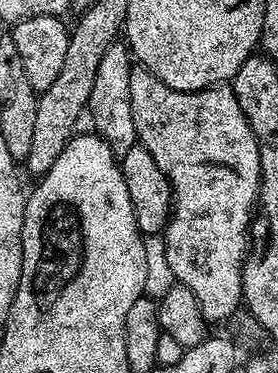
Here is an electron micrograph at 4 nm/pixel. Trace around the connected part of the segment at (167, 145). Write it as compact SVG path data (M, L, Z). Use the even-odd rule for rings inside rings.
M143 67L133 68L132 74L130 75L130 107L134 110L134 127L136 128L136 135L139 144L146 147L146 151L150 151L150 155L154 159L154 163L158 163L158 167L168 176L168 182L172 184L172 200L174 202L172 206L172 216L168 218L168 227L164 230L162 237L164 242L164 250L166 251L166 261L170 263L170 271L172 272L173 278L179 284L190 287L190 291L194 291L194 299L198 299L198 307L202 311L205 321L209 323L215 323L215 321L224 321L232 312L236 309L236 304L239 306L241 304L244 295L244 283L242 281L242 275L244 274L244 262L250 252L250 246L248 246L248 224L252 221L252 213L254 217L254 210L258 205L258 198L260 195L260 152L258 151L258 139L254 135L254 131L248 125L248 120L246 115L242 115L242 107L238 107L238 99L234 95L231 84L225 83L222 85L214 85L211 89L199 89L198 91L174 91L170 87L166 87L166 83L162 83L162 79L158 79L150 72L148 69Z

